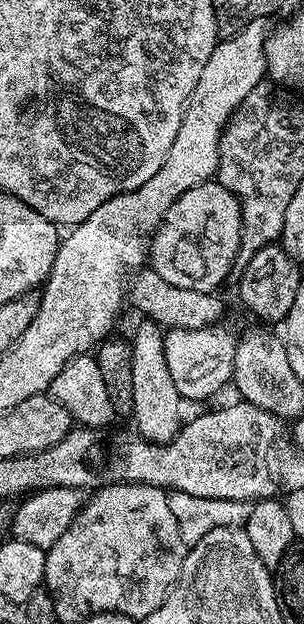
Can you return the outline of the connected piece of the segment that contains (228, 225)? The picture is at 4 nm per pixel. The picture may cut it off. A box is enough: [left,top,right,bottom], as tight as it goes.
[148,183,242,293]

